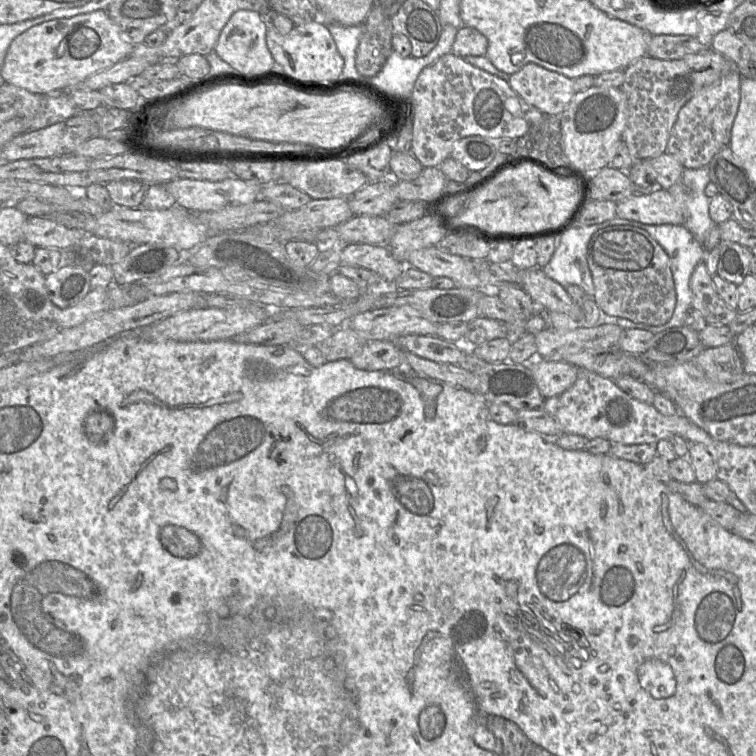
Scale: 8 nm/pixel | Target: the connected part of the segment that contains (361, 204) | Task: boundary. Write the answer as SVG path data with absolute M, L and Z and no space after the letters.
M390 171L387 177L379 182L368 182L365 186L348 197L348 204L353 215L384 216L386 212L398 201L396 197L396 183L400 181Z

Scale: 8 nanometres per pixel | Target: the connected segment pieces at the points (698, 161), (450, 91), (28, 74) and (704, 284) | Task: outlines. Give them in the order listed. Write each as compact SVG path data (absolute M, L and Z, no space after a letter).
M730 70L713 84L697 92L678 112L666 153L677 158L684 168L707 166L716 153L729 145L731 128L740 102L741 74Z
M452 52L443 55L437 61L435 61L434 63L427 66L421 71L421 73L419 74L414 84L414 88L413 88L410 99L413 104L413 114L412 114L413 115L413 138L412 138L411 153L422 164L423 167L439 166L441 162L443 162L445 159L450 157L454 143L462 138L473 136L473 135L478 135L484 138L490 138L494 140L500 140L502 138L518 139L522 137L524 134L526 134L526 132L531 128L532 125L537 124L540 121L542 121L544 116L549 116L549 115L544 115L540 110L526 103L510 87L507 81L467 63L464 60L464 58L457 56Z
M99 9L70 18L45 21L21 33L11 42L7 50L1 68L1 76L5 83L26 89L31 93L67 92L89 76L129 57L133 48L133 44L124 40L123 32L110 19L106 10Z
M702 261L690 278L692 308L698 310L706 322L712 325L729 325L739 313L729 308L718 294L712 276Z

